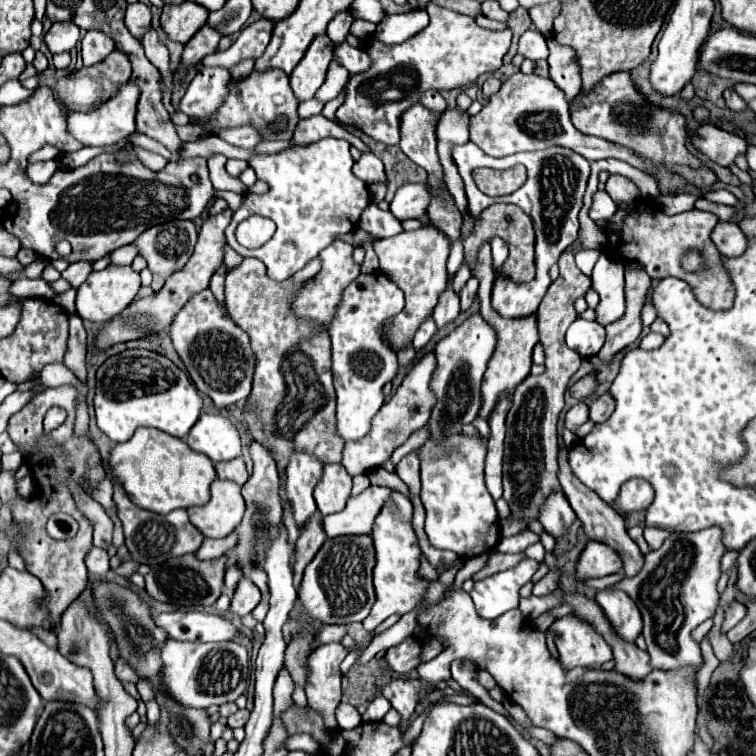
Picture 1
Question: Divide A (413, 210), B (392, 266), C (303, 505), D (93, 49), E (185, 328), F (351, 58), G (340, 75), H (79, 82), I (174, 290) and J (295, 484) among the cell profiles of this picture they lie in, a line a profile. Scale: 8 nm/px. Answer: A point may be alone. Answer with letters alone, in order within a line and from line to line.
A
B
C J
D
E
F
G
H
I

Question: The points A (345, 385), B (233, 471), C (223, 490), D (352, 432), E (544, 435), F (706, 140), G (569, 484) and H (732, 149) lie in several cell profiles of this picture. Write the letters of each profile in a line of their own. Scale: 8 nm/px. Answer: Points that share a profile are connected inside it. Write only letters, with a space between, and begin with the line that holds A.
A D
B
C
E
F H
G

